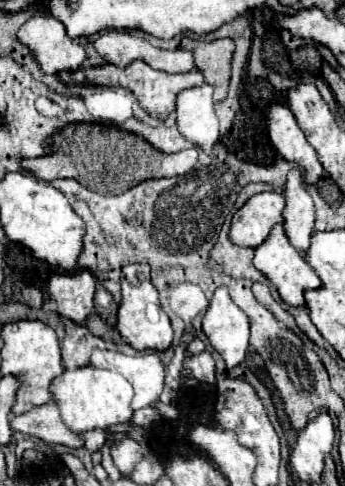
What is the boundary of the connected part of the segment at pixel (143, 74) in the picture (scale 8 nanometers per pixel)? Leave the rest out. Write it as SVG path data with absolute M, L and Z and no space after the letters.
M133 61L129 67L117 67L117 65L101 65L101 67L85 67L79 71L79 77L73 79L73 73L59 73L63 83L91 83L91 85L117 85L117 87L125 87L129 91L133 91L141 103L141 107L159 119L167 119L173 111L175 111L175 99L183 89L189 87L201 87L205 83L205 77L201 75L201 71L189 71L189 73L179 73L179 75L169 75L165 71L157 71L153 67L149 67L143 61Z

